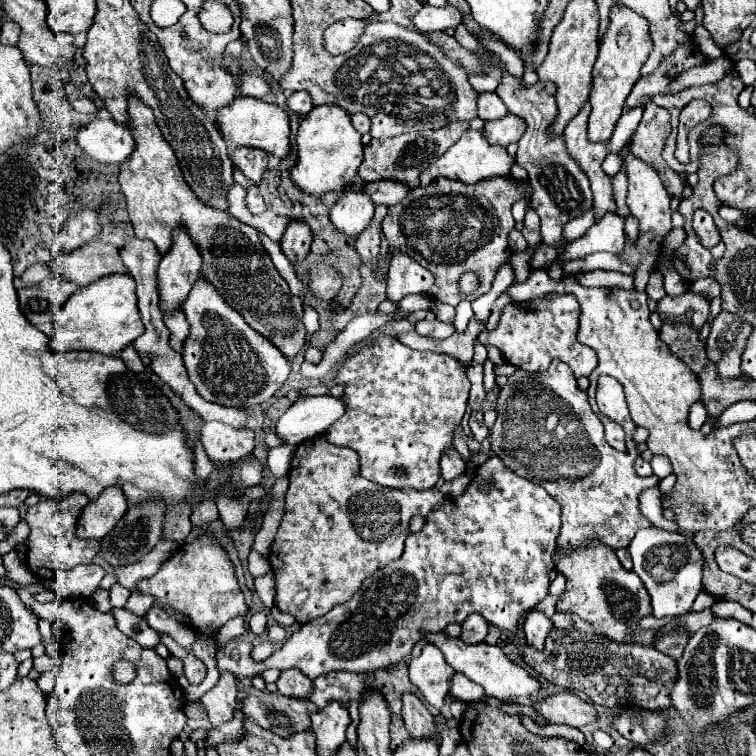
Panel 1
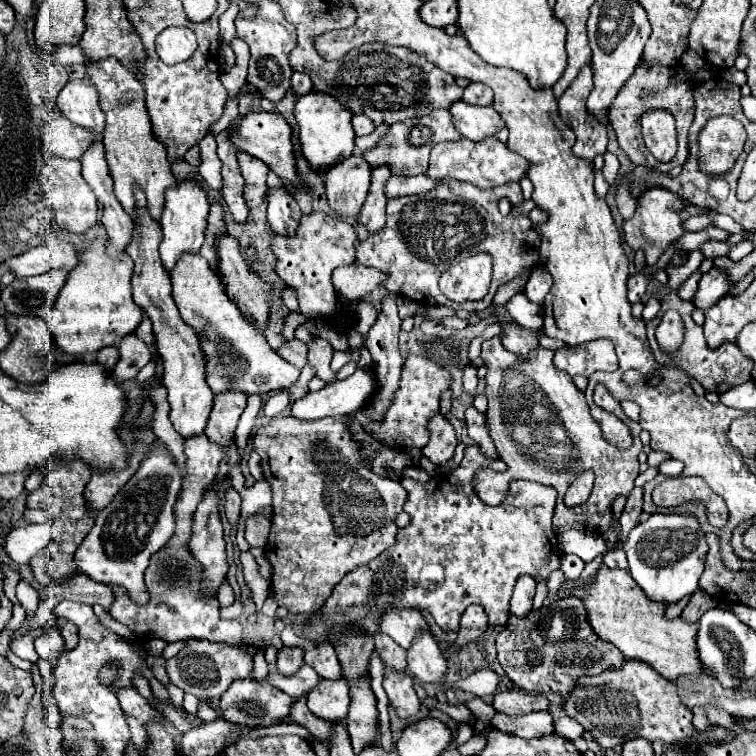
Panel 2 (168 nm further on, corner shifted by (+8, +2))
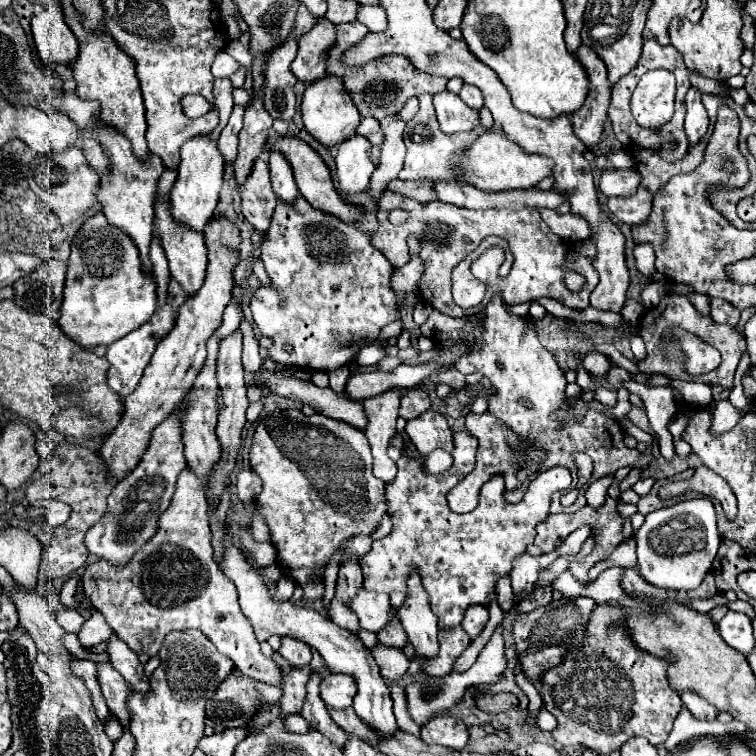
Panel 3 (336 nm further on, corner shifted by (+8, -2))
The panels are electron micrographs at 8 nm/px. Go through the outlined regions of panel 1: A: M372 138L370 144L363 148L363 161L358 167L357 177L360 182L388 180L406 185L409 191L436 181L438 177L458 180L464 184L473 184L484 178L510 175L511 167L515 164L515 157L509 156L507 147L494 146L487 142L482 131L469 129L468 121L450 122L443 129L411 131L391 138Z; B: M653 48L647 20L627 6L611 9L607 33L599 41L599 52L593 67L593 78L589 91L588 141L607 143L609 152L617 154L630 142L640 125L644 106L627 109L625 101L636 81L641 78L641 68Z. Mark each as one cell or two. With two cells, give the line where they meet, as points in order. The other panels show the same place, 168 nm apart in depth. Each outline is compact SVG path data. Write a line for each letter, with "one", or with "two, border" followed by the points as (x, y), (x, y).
A: two, border (468, 128), (419, 175), (419, 184)
B: two, border (626, 108), (619, 115), (607, 143)

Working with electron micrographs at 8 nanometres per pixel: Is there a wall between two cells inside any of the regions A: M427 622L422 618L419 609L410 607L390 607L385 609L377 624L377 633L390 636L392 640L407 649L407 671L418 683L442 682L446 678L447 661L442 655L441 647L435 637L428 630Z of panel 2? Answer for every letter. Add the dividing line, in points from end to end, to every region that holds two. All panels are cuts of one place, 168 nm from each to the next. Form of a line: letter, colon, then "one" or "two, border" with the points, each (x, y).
A: two, border (427, 630), (421, 628), (414, 635), (407, 649)

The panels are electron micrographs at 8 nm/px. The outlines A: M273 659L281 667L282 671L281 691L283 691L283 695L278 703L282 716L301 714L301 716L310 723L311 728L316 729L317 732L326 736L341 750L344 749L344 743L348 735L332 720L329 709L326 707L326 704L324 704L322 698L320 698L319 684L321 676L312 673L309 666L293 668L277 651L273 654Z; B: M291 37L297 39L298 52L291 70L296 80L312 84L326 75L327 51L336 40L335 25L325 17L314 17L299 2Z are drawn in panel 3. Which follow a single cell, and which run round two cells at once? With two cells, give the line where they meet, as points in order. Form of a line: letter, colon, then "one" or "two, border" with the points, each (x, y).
A: two, border (312, 673), (308, 677), (306, 695), (303, 706), (300, 709), (301, 713)
B: two, border (317, 18), (315, 25), (297, 39)

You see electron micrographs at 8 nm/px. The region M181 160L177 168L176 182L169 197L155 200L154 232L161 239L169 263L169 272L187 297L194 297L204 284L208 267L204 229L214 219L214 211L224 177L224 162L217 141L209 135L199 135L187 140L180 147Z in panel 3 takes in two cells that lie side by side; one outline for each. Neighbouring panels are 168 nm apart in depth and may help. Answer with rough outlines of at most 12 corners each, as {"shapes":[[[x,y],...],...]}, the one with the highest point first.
{"shapes":[[[217,141],[180,147],[169,194],[176,224],[203,233],[224,177]],[[155,200],[154,232],[170,276],[194,297],[208,267],[203,233],[176,224]]]}

